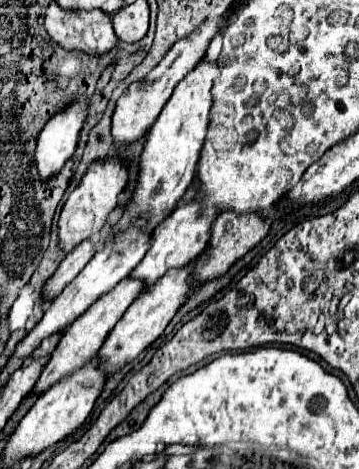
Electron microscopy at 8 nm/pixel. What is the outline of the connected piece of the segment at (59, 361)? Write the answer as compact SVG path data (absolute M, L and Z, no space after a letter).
M128 276L124 280L120 280L106 296L100 296L80 318L74 320L74 324L70 324L70 328L62 334L60 344L56 346L48 366L42 370L42 376L38 378L32 394L42 394L46 392L52 384L56 384L62 376L74 372L76 368L80 368L82 364L86 364L86 360L90 360L100 346L104 344L106 336L110 334L110 330L116 326L116 322L124 316L126 308L136 300L136 296L142 292L142 284L138 284L138 280L130 280Z

